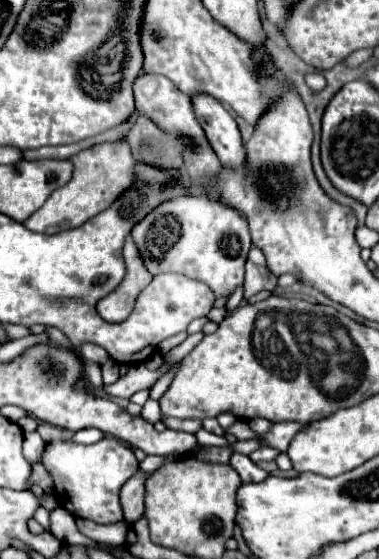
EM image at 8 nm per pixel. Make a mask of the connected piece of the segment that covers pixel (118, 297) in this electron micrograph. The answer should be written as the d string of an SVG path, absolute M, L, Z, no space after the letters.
M130 236L126 238L126 244L124 244L124 258L128 268L124 280L112 294L102 298L96 306L96 310L100 312L100 318L104 320L118 320L118 322L126 320L134 310L138 294L152 282L152 274L144 268Z

